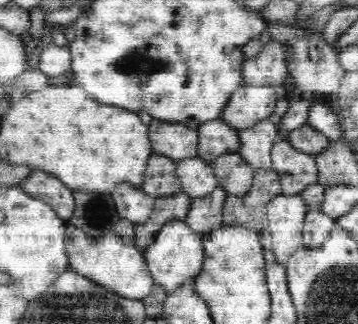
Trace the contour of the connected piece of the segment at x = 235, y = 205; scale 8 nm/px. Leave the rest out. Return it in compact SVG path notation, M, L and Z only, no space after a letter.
M256 170L252 187L242 196L224 199L223 226L245 227L260 233L268 228L266 205L282 193L279 174L271 170Z

